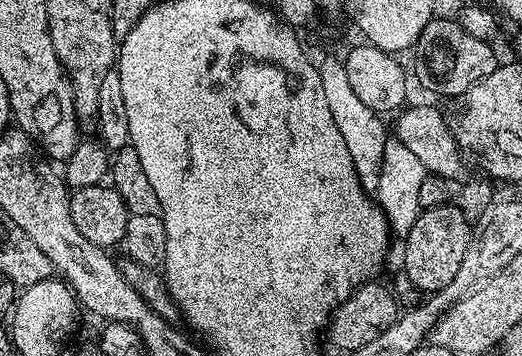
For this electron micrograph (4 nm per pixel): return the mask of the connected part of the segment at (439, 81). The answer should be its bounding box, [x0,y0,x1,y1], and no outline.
[414,18,498,98]

